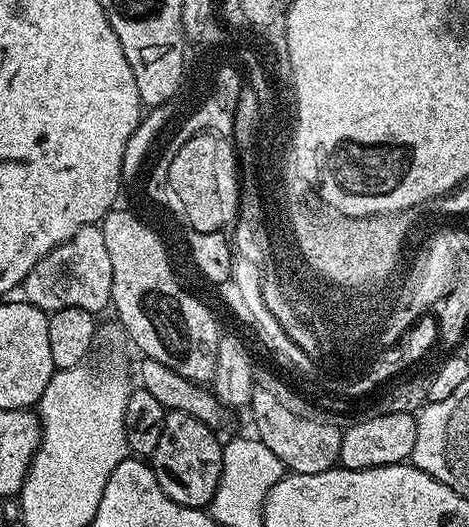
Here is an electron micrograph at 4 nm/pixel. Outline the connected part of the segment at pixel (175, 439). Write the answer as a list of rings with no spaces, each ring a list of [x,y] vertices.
[[[173,410],[167,411],[163,418],[163,432],[152,455],[152,467],[156,482],[172,502],[189,508],[205,509],[216,494],[222,469],[221,439],[214,437],[215,429],[209,424]]]

